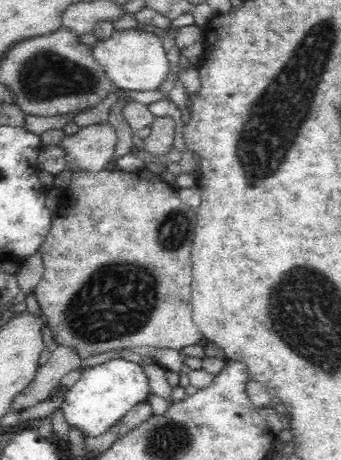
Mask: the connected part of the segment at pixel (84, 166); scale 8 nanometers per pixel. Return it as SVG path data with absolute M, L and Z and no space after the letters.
M107 122L81 128L77 134L63 136L57 147L65 153L65 170L70 176L76 173L97 173L113 157L117 143L114 128Z

